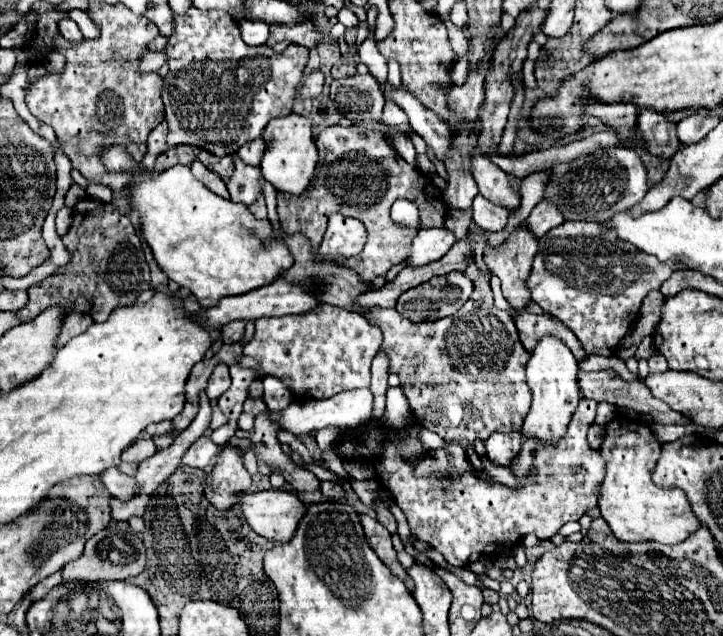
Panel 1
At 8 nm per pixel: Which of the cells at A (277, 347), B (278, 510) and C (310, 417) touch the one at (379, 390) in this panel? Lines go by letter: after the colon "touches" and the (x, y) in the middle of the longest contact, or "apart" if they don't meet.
A: touches (370, 368)
B: apart
C: touches (373, 402)

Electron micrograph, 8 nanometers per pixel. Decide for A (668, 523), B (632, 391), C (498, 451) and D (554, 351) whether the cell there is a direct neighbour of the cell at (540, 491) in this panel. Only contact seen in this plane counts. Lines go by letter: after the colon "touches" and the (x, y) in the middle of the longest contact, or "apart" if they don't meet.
A: touches (603, 476)
B: touches (589, 398)
C: touches (518, 452)
D: touches (564, 432)

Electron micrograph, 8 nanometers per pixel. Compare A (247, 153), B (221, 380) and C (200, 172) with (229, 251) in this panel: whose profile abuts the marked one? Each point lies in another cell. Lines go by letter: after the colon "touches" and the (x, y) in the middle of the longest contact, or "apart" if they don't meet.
A: apart
B: apart
C: touches (205, 185)

